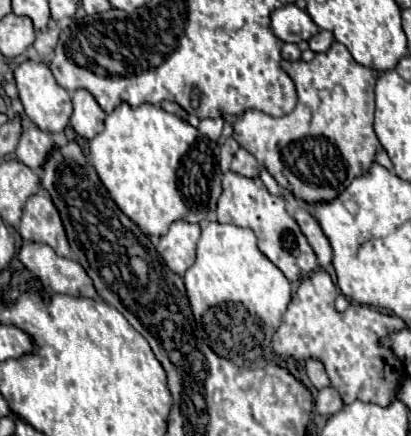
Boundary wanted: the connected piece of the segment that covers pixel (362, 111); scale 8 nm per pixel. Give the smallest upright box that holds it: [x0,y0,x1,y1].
[235,41,381,201]

